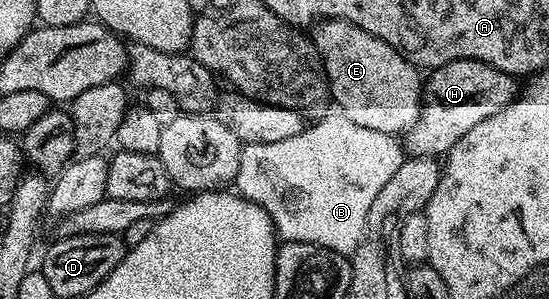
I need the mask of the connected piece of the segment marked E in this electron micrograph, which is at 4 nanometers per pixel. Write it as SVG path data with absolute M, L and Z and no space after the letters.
M337 18L321 21L311 31L310 37L318 48L324 71L328 77L331 101L333 103L336 101L340 105L337 106L339 113L354 120L354 124L362 124L362 128L374 128L374 132L403 136L414 128L414 124L420 118L422 74L413 62L407 62L402 54L390 48L390 44L386 44L386 40L378 36L370 36L370 32Z

